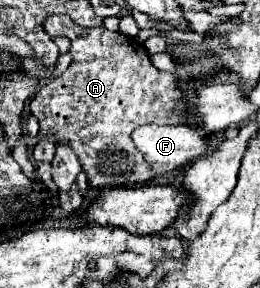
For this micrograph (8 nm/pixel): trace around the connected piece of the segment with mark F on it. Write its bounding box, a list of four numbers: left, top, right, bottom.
[133,124,211,174]

